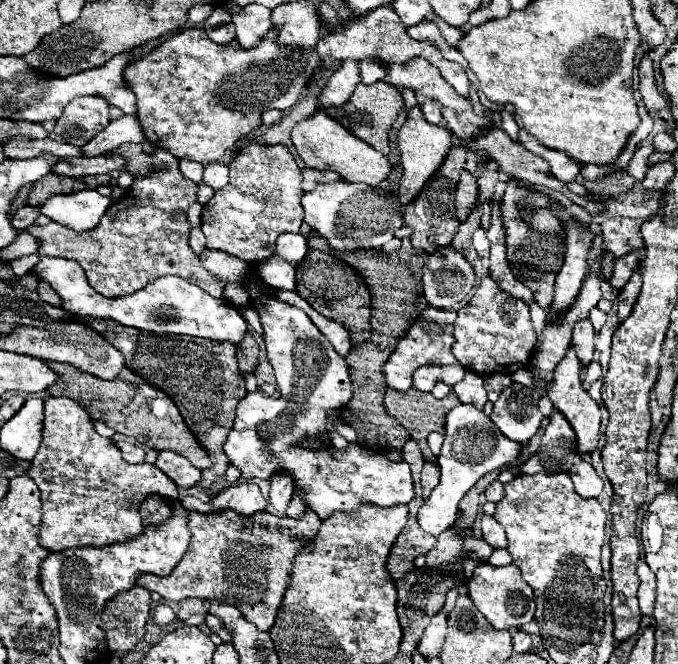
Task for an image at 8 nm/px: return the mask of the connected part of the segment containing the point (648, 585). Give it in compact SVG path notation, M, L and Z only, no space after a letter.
M647 564L639 566L639 568L637 568L637 574L639 574L639 580L641 580L641 586L639 586L639 592L637 592L641 612L647 614L647 616L653 616L653 602L655 602L655 574L647 568Z

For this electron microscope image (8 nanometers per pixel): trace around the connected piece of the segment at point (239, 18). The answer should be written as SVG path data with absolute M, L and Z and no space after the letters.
M261 4L245 6L243 14L233 16L233 24L237 28L237 42L243 48L255 48L263 40L263 36L271 30L271 10Z

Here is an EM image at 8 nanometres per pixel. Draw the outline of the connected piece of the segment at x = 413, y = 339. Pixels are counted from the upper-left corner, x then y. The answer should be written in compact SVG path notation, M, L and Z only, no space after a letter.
M427 308L421 312L417 322L399 340L395 352L383 364L383 376L385 376L387 388L407 392L407 388L411 388L411 376L419 366L449 366L449 364L457 362L451 352L455 318L457 318L455 312L447 312L447 310L439 310L439 308Z

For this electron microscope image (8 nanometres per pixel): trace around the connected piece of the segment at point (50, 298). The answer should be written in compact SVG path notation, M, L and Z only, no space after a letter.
M39 282L39 286L37 286L37 294L47 302L47 304L51 304L51 306L61 306L61 300L59 300L59 294L55 294L55 290L47 284L47 282Z

